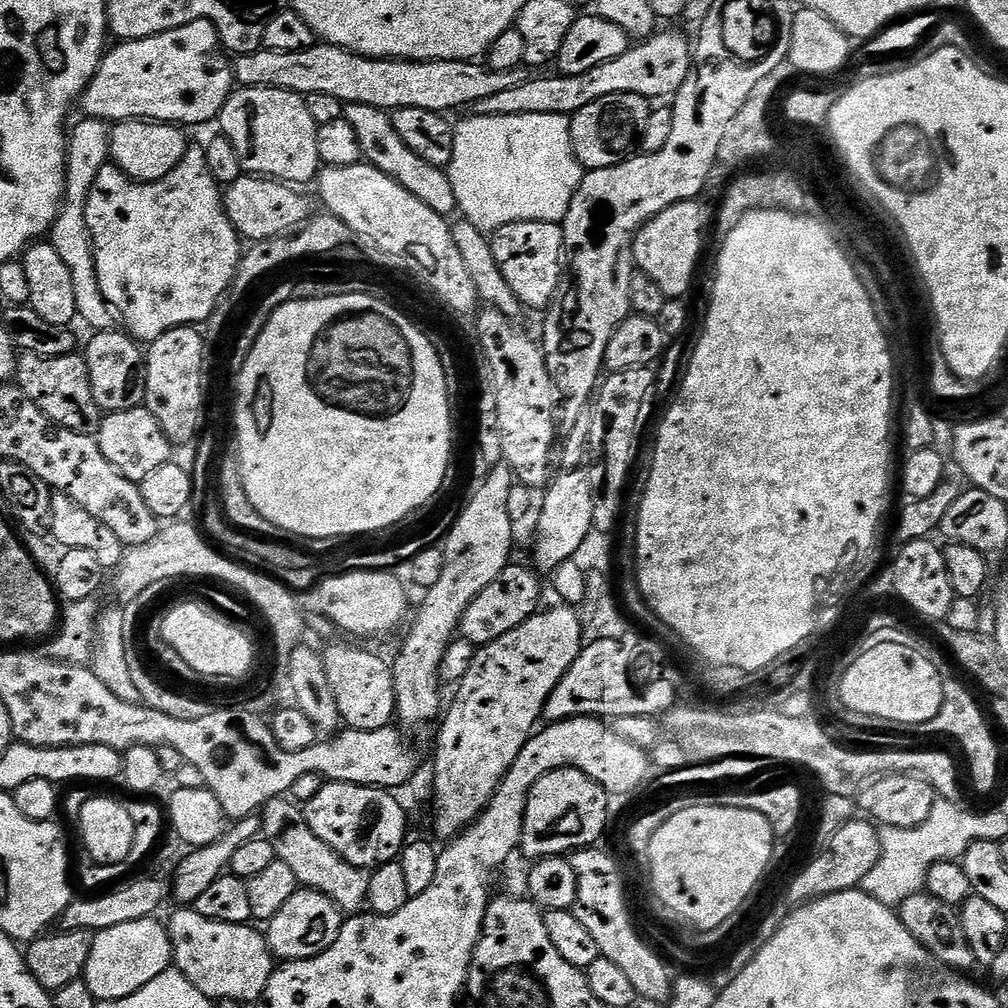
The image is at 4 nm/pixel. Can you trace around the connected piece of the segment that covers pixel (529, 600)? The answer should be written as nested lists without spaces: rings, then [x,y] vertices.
[[[509,563],[508,568],[502,570],[500,577],[490,582],[490,586],[486,586],[486,590],[482,590],[482,594],[478,594],[478,598],[474,598],[470,606],[466,606],[466,614],[462,614],[458,629],[463,639],[477,646],[489,644],[494,642],[494,638],[502,638],[502,634],[510,634],[514,626],[522,626],[522,622],[536,615],[541,607],[541,577],[531,567],[523,568],[516,563]]]

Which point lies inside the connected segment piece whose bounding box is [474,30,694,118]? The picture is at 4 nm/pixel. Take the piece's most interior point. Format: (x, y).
(655, 67)

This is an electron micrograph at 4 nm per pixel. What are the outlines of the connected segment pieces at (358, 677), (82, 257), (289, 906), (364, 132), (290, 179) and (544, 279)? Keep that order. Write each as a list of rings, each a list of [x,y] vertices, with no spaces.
[[[348,643],[352,644],[332,644],[322,652],[338,714],[343,723],[354,730],[389,727],[397,719],[392,665],[387,659],[384,661],[378,653],[359,648],[356,645],[359,643]]]
[[[80,118],[80,121],[74,124],[66,136],[68,157],[64,163],[64,200],[60,204],[56,221],[52,223],[50,243],[54,250],[58,250],[62,262],[66,262],[70,278],[74,278],[74,299],[78,301],[77,317],[81,321],[84,319],[89,324],[89,329],[108,330],[113,327],[114,313],[105,302],[98,286],[96,259],[92,256],[92,235],[86,226],[86,202],[90,198],[94,178],[98,178],[98,170],[102,170],[102,166],[110,160],[110,128],[105,121],[91,118]]]
[[[301,887],[294,898],[290,898],[290,902],[286,902],[286,906],[282,906],[282,910],[278,910],[278,914],[267,921],[268,945],[273,957],[280,962],[314,958],[329,948],[334,938],[338,938],[341,923],[342,913],[335,902],[326,898],[326,894]]]
[[[346,104],[343,119],[350,122],[354,134],[358,134],[358,146],[362,146],[362,154],[367,163],[382,170],[382,174],[398,182],[398,186],[410,190],[410,194],[414,194],[418,202],[430,206],[434,214],[448,218],[451,217],[451,212],[457,211],[454,186],[450,186],[447,171],[430,166],[430,162],[418,158],[418,154],[414,154],[414,150],[410,150],[410,146],[406,146],[402,138],[398,138],[398,130],[394,130],[392,117],[385,109],[361,104]]]
[[[240,88],[233,91],[224,103],[218,117],[219,131],[234,146],[238,154],[238,162],[245,173],[278,180],[289,186],[311,185],[317,179],[322,167],[318,154],[318,134],[314,118],[310,118],[310,110],[306,110],[306,102],[299,92],[287,92],[281,88]]]
[[[514,222],[491,233],[494,258],[498,261],[498,270],[510,290],[514,290],[525,309],[552,307],[552,301],[560,290],[566,276],[566,257],[564,255],[564,229],[554,222]]]

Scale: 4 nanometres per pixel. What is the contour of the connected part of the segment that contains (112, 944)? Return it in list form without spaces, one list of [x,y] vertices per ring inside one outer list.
[[[149,918],[122,922],[122,926],[110,926],[93,935],[90,958],[86,958],[86,970],[82,978],[86,986],[90,986],[90,994],[94,994],[96,1001],[126,998],[142,990],[146,982],[154,982],[158,974],[173,967],[168,929],[158,921],[159,919]]]

